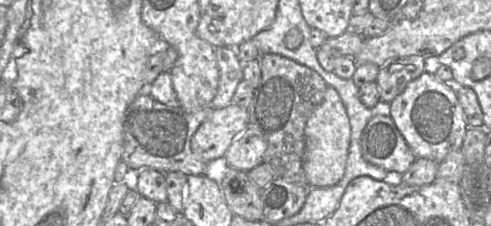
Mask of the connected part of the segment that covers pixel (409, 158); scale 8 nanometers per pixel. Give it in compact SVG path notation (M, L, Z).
M379 113L367 123L361 136L363 158L384 170L404 174L416 160L390 115Z

